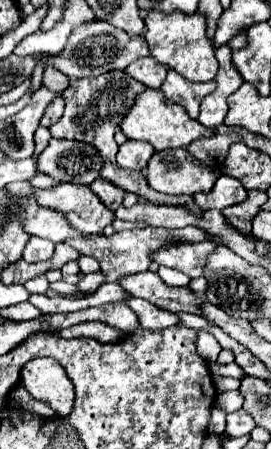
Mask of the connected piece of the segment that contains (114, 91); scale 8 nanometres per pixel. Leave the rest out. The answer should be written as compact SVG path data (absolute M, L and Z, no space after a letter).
M111 70L111 72L95 76L95 78L73 80L69 84L69 88L65 90L65 94L63 94L63 98L65 98L65 112L63 112L61 120L49 128L51 136L53 138L67 138L67 140L89 142L91 146L95 146L99 150L99 154L103 156L101 178L117 184L125 192L133 192L133 194L137 194L141 198L147 198L149 202L155 202L155 204L185 204L191 212L195 212L199 208L195 206L191 196L159 194L157 190L149 188L149 184L147 184L147 180L145 180L145 176L141 172L123 170L115 162L115 154L117 154L119 146L115 144L113 134L119 128L119 122L123 120L123 114L127 114L127 110L131 110L131 102L135 102L135 98L139 94L143 94L145 88L147 86L143 86L141 82L135 82L135 78L131 78L125 70Z

